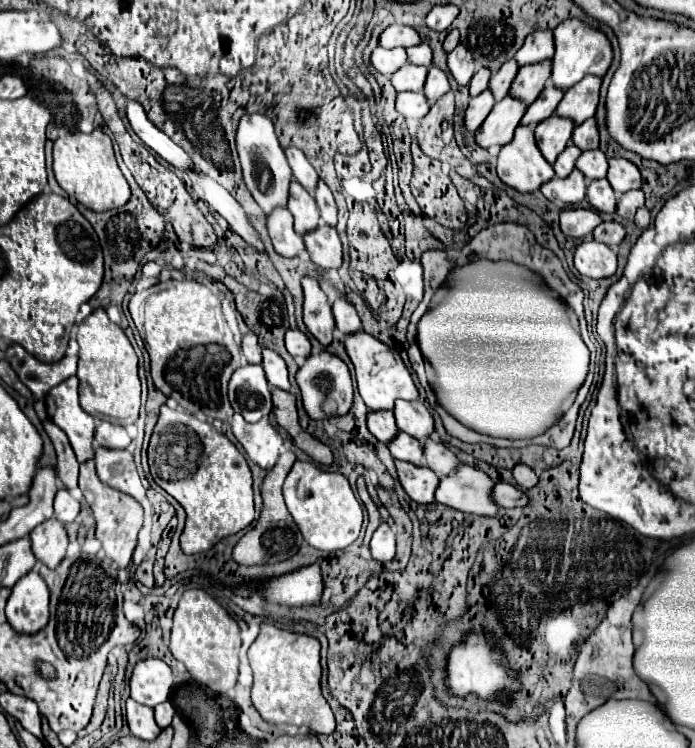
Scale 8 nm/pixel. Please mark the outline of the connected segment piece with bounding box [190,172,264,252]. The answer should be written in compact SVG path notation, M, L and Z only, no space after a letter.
M190 172L190 176L192 176L194 182L198 182L204 190L205 201L208 203L217 203L219 214L222 214L222 216L228 220L230 228L232 228L236 234L240 234L252 248L264 252L264 242L262 242L260 234L252 228L252 224L250 224L250 220L248 220L244 208L238 204L230 193L222 189L219 185L214 184L206 174Z

